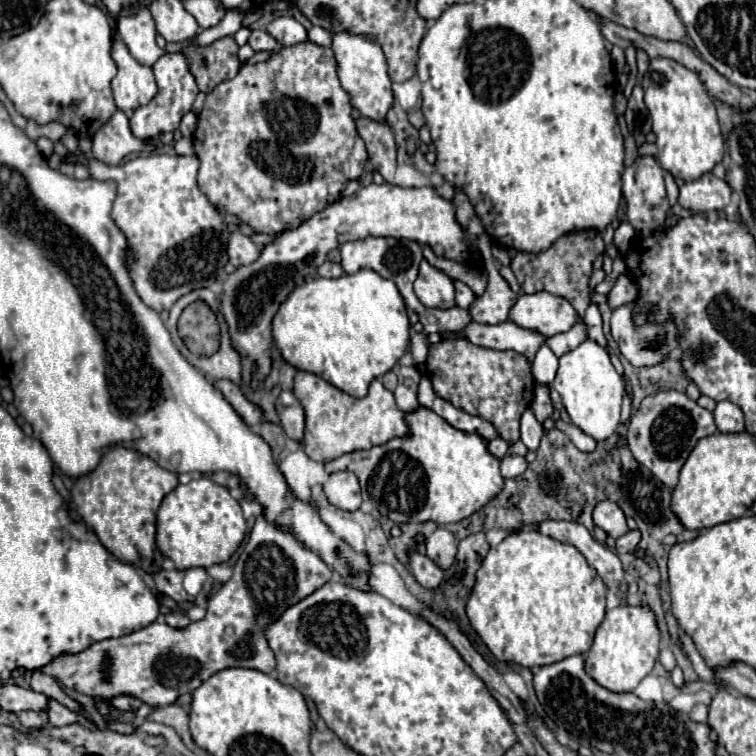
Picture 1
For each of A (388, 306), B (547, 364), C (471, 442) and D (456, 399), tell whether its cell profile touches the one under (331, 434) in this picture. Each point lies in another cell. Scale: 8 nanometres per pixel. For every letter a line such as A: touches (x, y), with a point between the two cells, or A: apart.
A: touches (336, 386)
B: apart
C: touches (376, 444)
D: apart

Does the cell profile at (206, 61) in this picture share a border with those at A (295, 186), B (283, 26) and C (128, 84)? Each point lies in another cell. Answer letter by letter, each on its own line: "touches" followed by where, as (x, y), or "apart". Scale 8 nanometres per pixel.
A: touches (224, 80)
B: apart
C: apart

